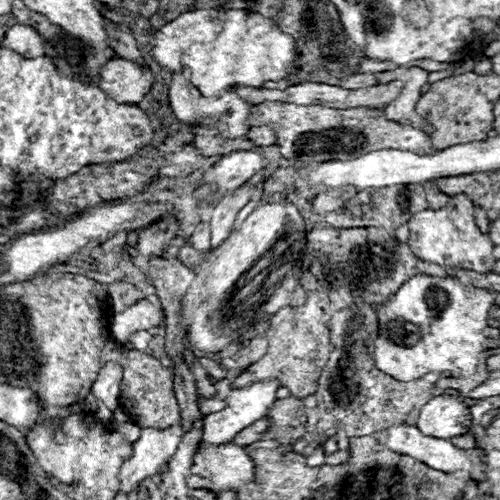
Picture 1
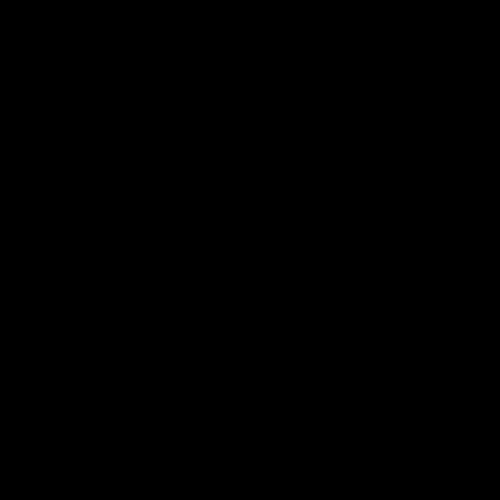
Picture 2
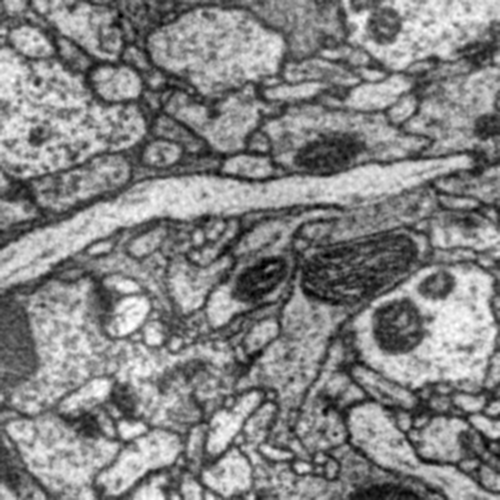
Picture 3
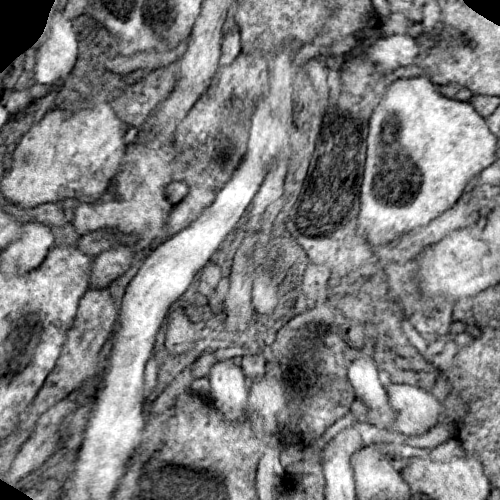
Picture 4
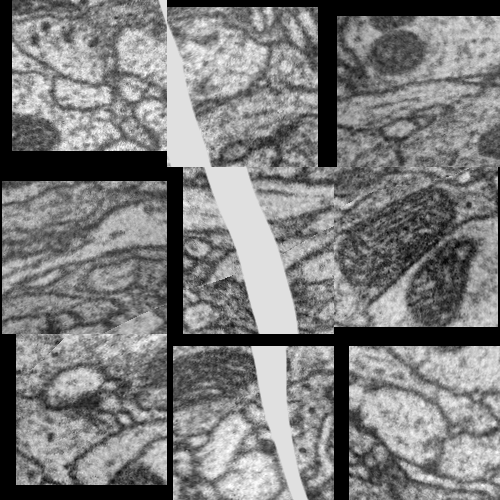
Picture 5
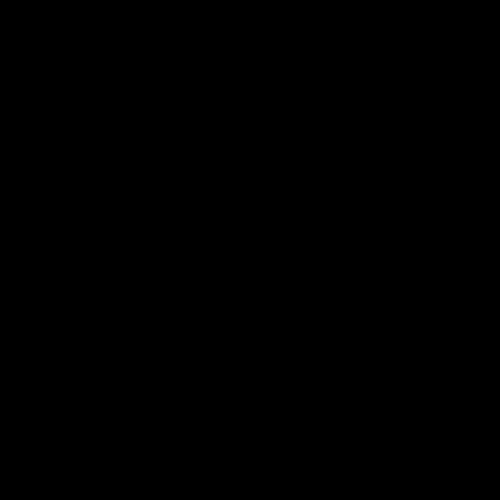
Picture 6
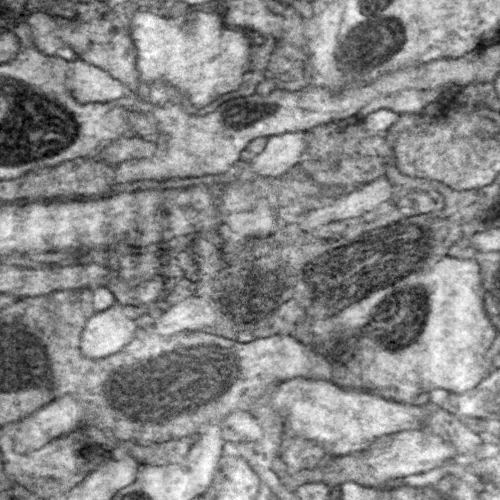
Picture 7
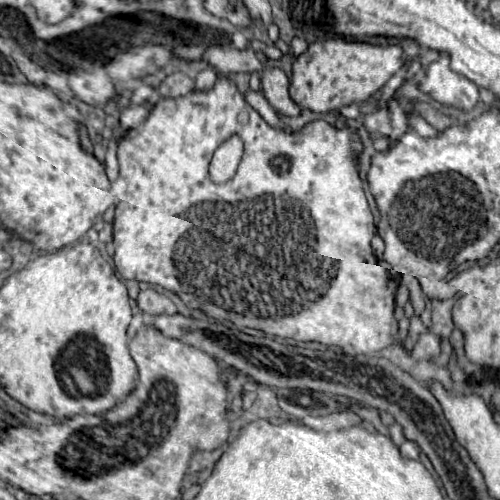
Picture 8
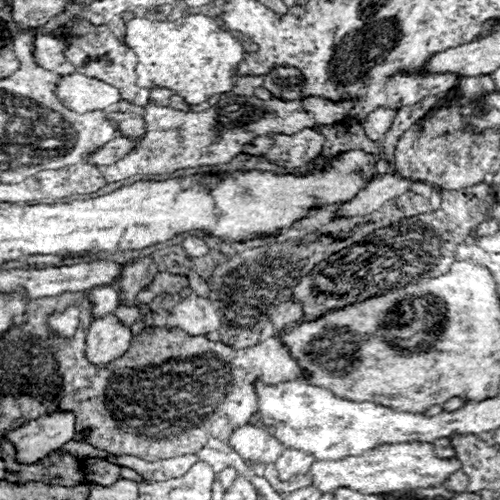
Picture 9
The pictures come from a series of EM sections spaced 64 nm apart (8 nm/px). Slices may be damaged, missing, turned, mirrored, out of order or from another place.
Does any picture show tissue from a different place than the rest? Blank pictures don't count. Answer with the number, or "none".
8

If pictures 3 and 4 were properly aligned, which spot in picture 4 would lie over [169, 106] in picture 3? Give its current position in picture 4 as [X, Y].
[81, 221]

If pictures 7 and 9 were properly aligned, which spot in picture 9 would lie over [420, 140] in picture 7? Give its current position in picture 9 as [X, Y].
[414, 137]

